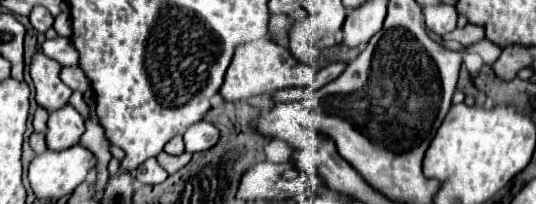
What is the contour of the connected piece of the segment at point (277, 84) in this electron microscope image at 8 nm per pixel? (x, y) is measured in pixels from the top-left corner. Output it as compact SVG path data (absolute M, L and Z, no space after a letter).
M259 38L255 42L243 44L235 50L235 56L227 68L225 82L219 90L219 94L229 102L237 102L237 100L247 100L251 96L257 96L257 94L277 92L277 90L291 88L291 86L307 88L307 86L313 86L313 82L315 82L315 70L309 64L295 60L293 54L289 52L289 48L275 44L269 38Z

